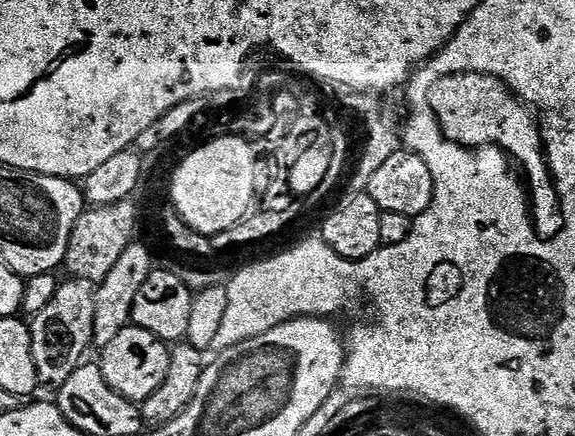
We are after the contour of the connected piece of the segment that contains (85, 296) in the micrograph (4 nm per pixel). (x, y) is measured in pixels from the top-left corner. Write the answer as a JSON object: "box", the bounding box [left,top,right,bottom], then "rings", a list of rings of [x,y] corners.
{"box":[30,278,96,389],"rings":[[[69,278],[67,282],[61,282],[54,297],[50,297],[50,305],[30,319],[36,378],[41,384],[49,383],[52,389],[60,388],[66,377],[85,362],[84,350],[93,342],[96,287],[88,279]]]}

